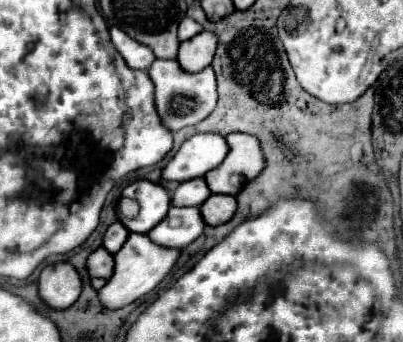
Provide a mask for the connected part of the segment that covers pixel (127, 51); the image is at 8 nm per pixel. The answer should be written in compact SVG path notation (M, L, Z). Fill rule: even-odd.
M117 26L111 28L111 42L115 44L119 54L125 58L127 66L131 66L131 68L147 70L151 66L151 62L155 60L155 54L151 54L149 46L143 46L139 42L135 42L123 30L119 30Z

